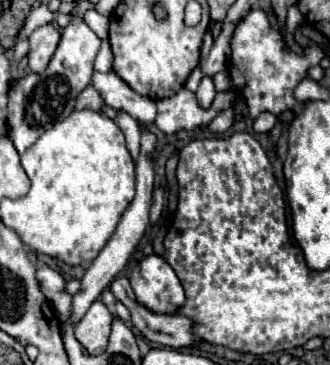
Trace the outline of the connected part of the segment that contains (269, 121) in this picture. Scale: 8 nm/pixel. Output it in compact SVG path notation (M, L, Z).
M263 112L261 116L257 116L257 118L253 120L253 130L255 130L257 134L269 134L271 128L275 126L275 122L277 122L277 116L273 116L273 114L269 114L269 112Z

